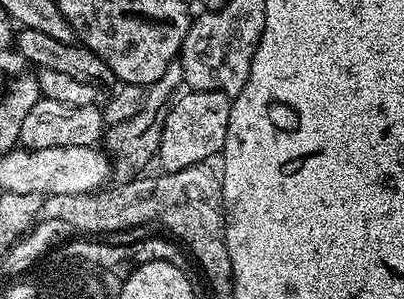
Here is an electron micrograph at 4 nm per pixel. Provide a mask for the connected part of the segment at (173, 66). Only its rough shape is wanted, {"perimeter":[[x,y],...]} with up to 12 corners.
{"perimeter":[[170,63],[149,84],[142,111],[106,130],[103,147],[121,175],[156,160],[165,112],[185,78]]}

